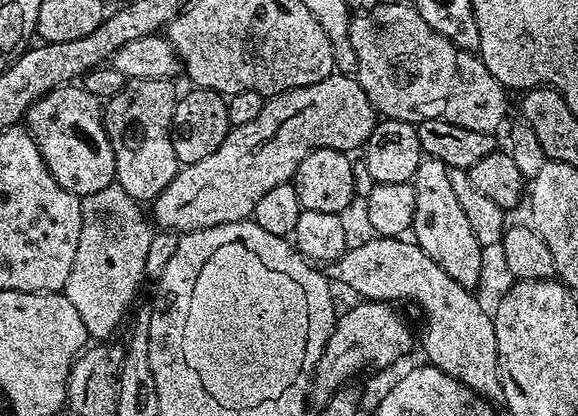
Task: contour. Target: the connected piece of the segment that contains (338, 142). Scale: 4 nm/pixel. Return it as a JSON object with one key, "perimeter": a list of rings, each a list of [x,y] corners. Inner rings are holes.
{"perimeter":[[[334,72],[318,84],[286,90],[269,97],[262,112],[258,112],[258,116],[254,116],[250,124],[229,129],[228,135],[214,153],[198,160],[198,164],[185,166],[176,173],[174,180],[170,180],[167,188],[151,203],[150,209],[157,222],[155,225],[161,231],[191,232],[251,219],[254,204],[258,204],[258,200],[262,200],[262,196],[266,196],[270,188],[278,188],[278,184],[283,182],[292,182],[298,164],[309,152],[318,148],[352,152],[355,146],[363,147],[377,121],[376,109],[372,107],[372,102],[360,87],[359,81],[339,72]]]}

